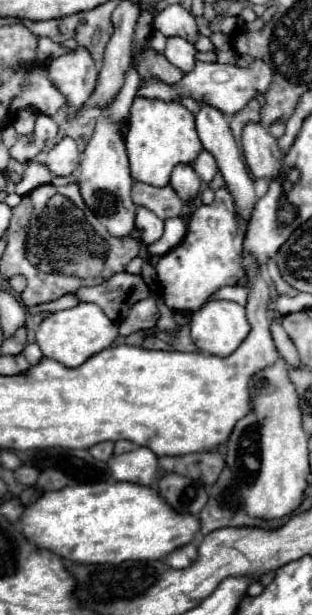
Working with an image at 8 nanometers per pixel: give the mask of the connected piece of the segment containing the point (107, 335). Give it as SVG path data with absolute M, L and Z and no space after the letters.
M79 303L73 309L49 313L35 333L43 355L63 363L65 367L79 367L97 351L103 351L109 345L113 345L117 335L119 335L117 323L107 319L107 315L95 303Z

